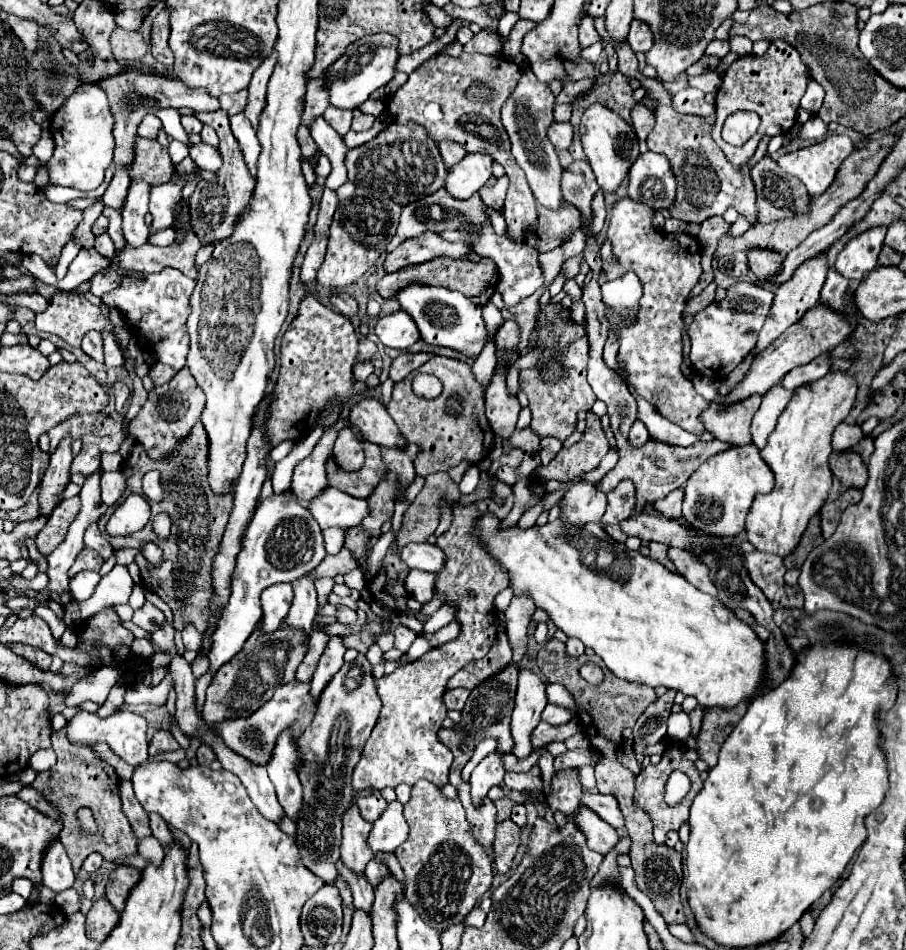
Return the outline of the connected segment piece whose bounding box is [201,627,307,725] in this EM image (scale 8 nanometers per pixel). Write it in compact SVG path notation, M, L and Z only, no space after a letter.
M259 627L245 641L235 659L227 661L207 687L207 699L203 703L203 719L207 725L215 725L227 719L239 719L255 713L263 703L273 697L273 689L295 679L295 671L307 653L307 641L301 631L279 627L275 633L263 633Z

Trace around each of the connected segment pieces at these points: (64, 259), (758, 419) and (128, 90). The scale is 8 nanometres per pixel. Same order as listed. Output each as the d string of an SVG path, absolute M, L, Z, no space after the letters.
M77 239L70 240L62 249L58 264L55 268L55 275L58 279L63 279L67 273L68 266L82 249Z
M773 387L763 397L763 403L761 403L759 411L755 413L755 419L753 419L753 425L751 425L753 443L759 449L767 443L769 433L775 429L775 423L777 423L779 415L785 411L785 407L791 401L791 397L793 397L793 391L783 389L783 387Z
M125 73L125 75L107 77L107 79L99 81L97 85L103 87L103 91L107 93L109 103L111 103L111 111L115 115L113 161L117 169L115 169L115 175L113 175L113 181L111 181L109 189L103 195L103 203L107 207L113 207L113 209L121 211L123 203L127 199L129 185L131 185L131 177L127 175L127 163L131 163L131 155L133 155L133 149L135 149L135 137L137 137L137 125L141 123L141 119L147 113L153 113L159 107L173 107L173 109L189 107L193 111L217 111L221 107L221 103L219 103L217 97L209 95L201 87L199 89L191 89L185 83L179 83L179 79L167 79L167 77L161 77L161 75Z

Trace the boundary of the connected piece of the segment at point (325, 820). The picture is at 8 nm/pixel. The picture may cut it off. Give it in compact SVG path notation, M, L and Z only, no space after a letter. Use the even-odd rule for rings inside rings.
M359 655L355 663L351 665L343 665L341 671L331 679L331 683L323 689L323 695L319 697L317 703L317 713L311 721L311 725L303 731L303 735L299 735L299 761L297 761L297 775L301 779L303 785L303 811L299 811L299 819L295 821L297 825L297 847L299 847L299 855L303 859L303 865L309 867L311 873L315 873L319 879L323 879L325 883L335 881L337 871L335 871L335 861L341 859L339 855L339 843L341 843L341 817L343 811L347 811L347 807L351 807L353 799L355 799L355 791L351 785L351 775L355 765L361 759L363 753L363 743L367 743L371 729L377 723L379 711L381 711L381 699L375 691L375 679L371 677L371 663ZM351 665L359 665L363 669L363 679L361 685L355 691L347 691L343 681L347 671L351 669Z

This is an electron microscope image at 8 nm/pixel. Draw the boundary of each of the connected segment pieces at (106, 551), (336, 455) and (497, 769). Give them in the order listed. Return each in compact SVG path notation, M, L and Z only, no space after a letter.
M91 523L91 527L87 527L87 531L85 531L85 545L87 547L91 547L91 549L95 549L103 559L107 559L111 553L113 553L113 547L111 547L111 543L99 533L99 529L97 529L97 523Z
M343 429L343 431L339 431L339 437L335 441L331 457L339 469L359 471L359 467L363 467L363 461L365 461L361 447L363 447L363 443L359 439L355 439L353 431Z
M493 751L485 759L481 759L481 763L471 773L471 795L473 795L475 805L479 805L485 799L487 791L493 785L503 783L503 777L505 777L503 751Z

